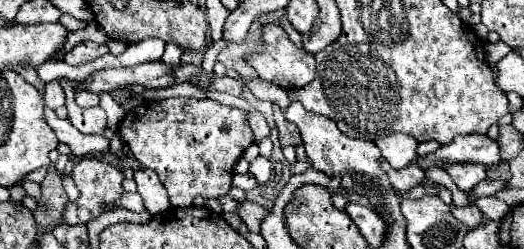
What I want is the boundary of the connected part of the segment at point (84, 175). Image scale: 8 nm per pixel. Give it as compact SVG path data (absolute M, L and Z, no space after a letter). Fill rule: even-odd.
M83 157L79 163L75 163L71 177L73 177L75 185L79 187L79 199L65 205L63 217L59 221L63 225L79 225L79 223L89 223L89 221L97 219L103 213L103 207L113 205L123 193L123 179L125 179L123 171L105 161L93 159L93 157Z

